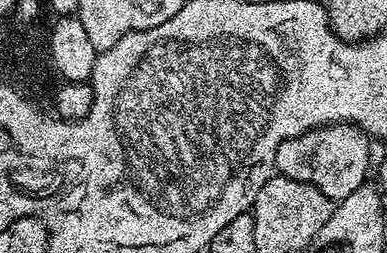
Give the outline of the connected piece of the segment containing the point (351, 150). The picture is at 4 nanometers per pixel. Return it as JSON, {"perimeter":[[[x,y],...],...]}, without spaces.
{"perimeter":[[[351,123],[318,127],[298,139],[286,139],[281,145],[280,158],[276,160],[275,167],[280,174],[315,185],[329,199],[340,201],[355,193],[355,189],[366,186],[365,174],[371,171],[369,143],[370,136]]]}

